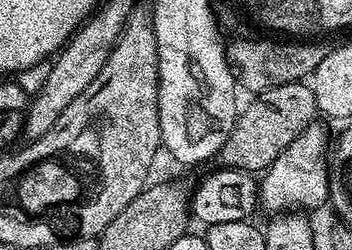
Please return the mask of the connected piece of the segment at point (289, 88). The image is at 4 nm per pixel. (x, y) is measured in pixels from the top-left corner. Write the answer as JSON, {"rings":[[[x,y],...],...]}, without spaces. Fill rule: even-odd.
{"rings":[[[303,81],[285,83],[272,89],[265,89],[256,96],[255,102],[247,110],[240,112],[235,119],[235,126],[225,139],[217,158],[224,169],[240,169],[242,173],[262,174],[316,120],[314,92],[310,84]]]}

